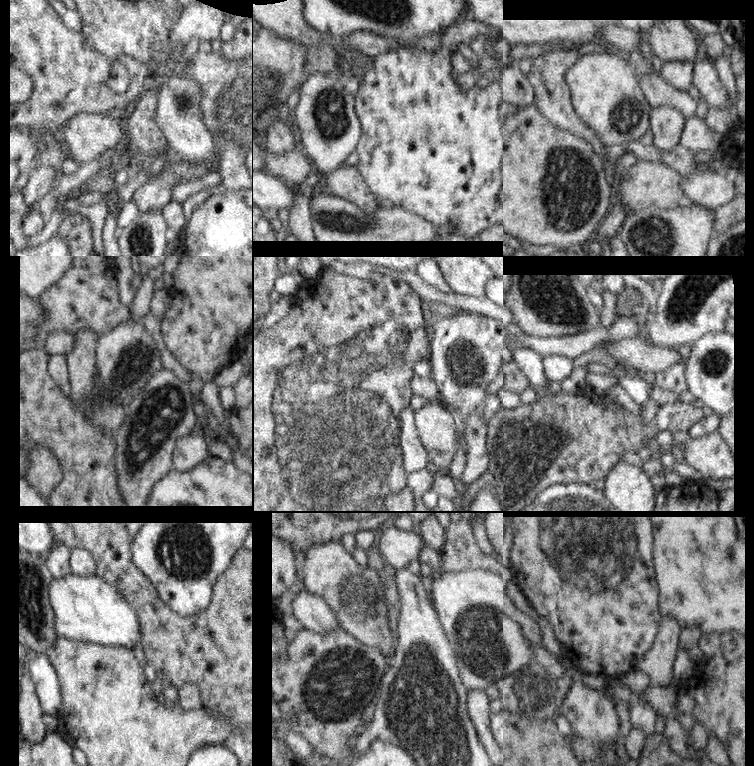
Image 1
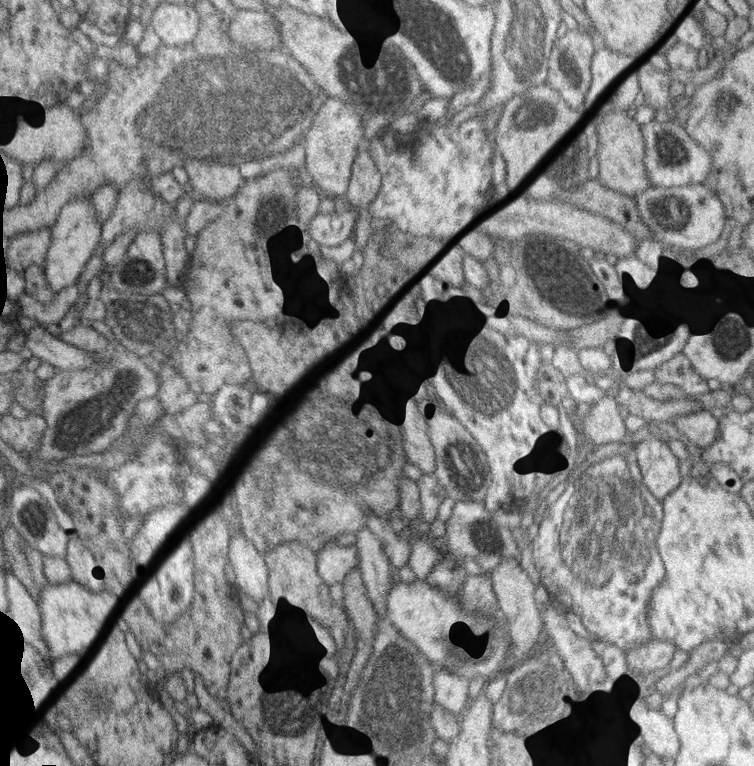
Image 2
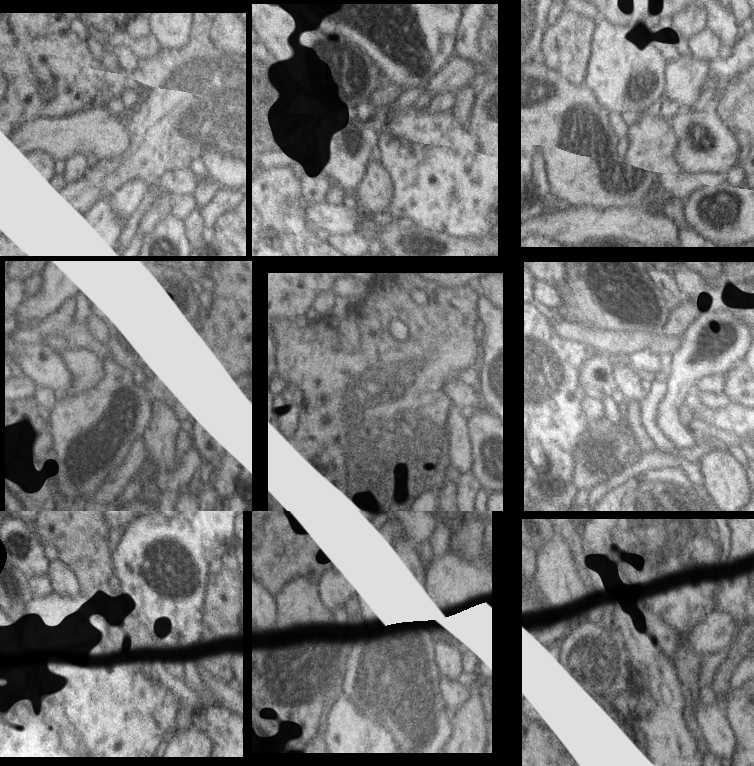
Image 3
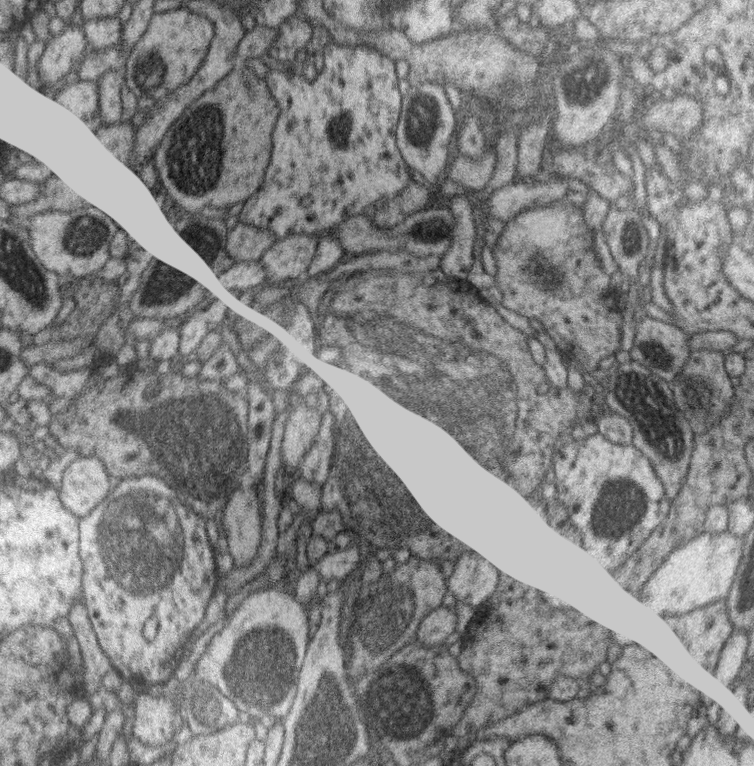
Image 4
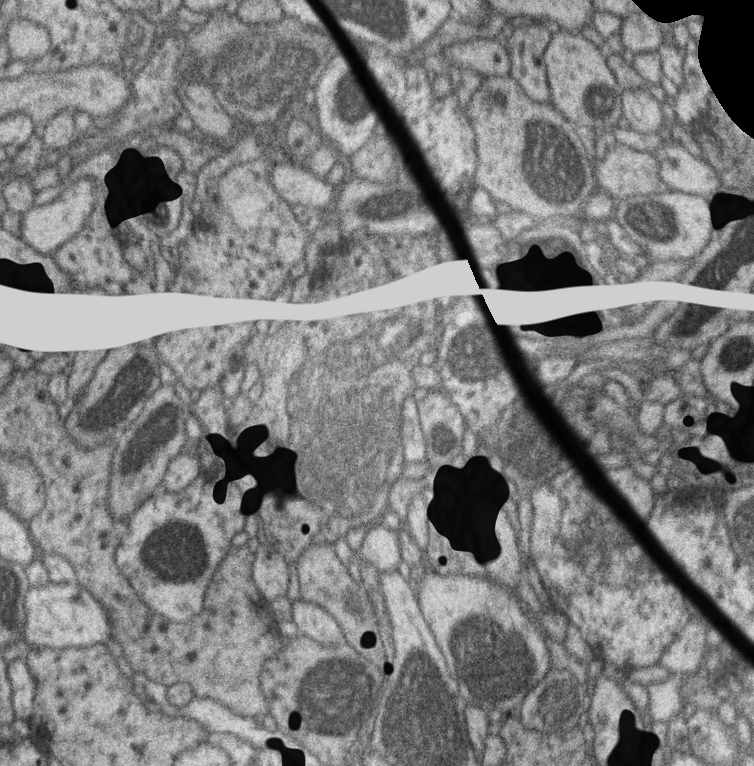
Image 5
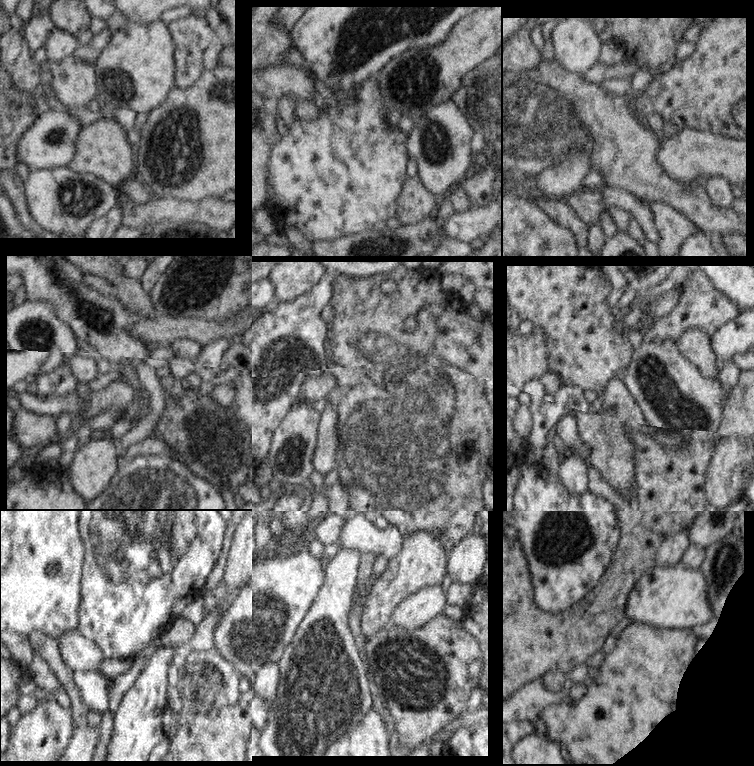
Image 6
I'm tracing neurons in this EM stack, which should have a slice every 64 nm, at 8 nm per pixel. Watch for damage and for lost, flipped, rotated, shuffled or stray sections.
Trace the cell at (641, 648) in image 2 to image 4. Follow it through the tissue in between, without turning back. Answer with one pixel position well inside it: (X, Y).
(95, 665)

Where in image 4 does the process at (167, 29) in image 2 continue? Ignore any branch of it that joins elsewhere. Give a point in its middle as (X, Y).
(554, 8)

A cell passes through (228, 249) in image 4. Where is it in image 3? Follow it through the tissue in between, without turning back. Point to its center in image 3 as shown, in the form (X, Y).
(548, 267)

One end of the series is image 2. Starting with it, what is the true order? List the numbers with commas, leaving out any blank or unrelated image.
2, 3, 6, 5, 1, 4

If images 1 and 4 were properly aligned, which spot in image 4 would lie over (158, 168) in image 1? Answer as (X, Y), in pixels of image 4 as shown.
(613, 159)

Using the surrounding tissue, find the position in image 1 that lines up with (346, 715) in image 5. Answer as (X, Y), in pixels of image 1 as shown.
(347, 702)

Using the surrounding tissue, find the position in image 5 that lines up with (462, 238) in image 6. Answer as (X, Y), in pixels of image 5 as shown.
(324, 207)

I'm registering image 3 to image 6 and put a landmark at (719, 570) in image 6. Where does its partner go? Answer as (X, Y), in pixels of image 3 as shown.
(16, 594)

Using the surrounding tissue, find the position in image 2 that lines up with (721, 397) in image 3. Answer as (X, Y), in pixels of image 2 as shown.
(658, 389)

